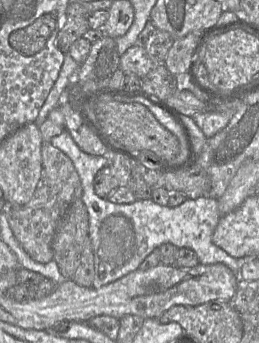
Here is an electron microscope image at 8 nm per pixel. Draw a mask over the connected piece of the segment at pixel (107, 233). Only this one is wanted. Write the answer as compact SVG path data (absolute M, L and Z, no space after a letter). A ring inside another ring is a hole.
M68 131L54 136L50 142L73 162L79 175L83 193L81 199L89 216L89 233L82 250L80 263L72 280L82 287L100 288L139 268L142 261L164 243L178 248L190 248L204 265L222 263L239 277L242 260L227 254L212 242L212 235L220 219L217 199L212 197L187 198L176 207L161 206L152 199L136 200L130 204L117 204L99 197L94 190L94 177L106 165L106 156L83 152Z

